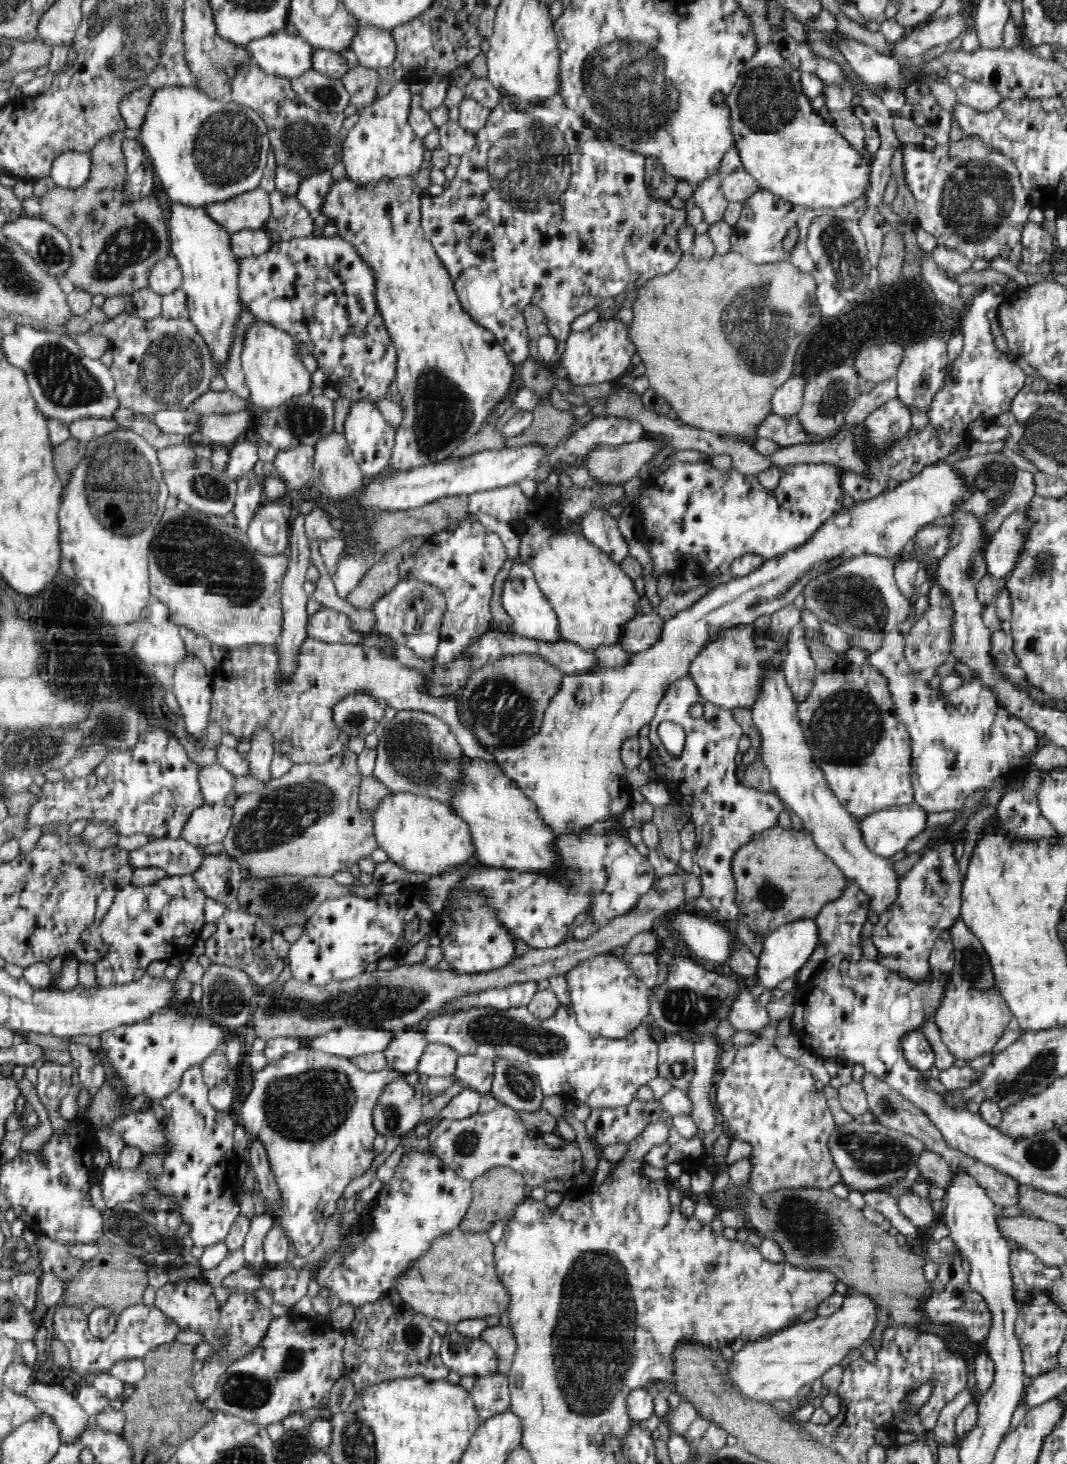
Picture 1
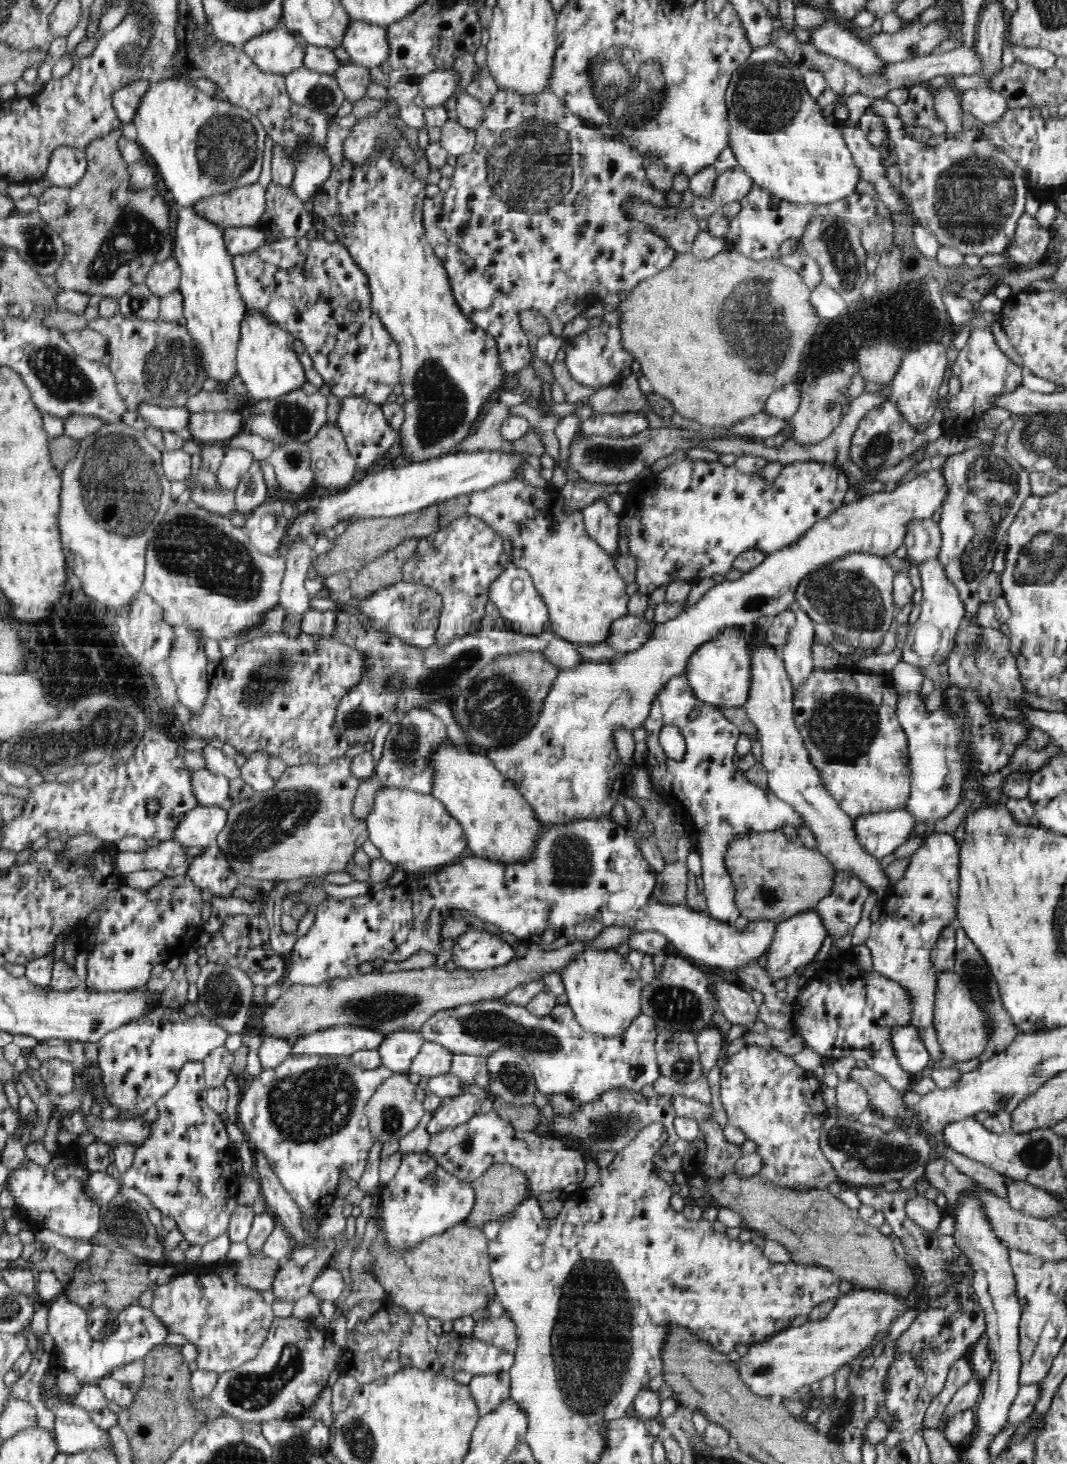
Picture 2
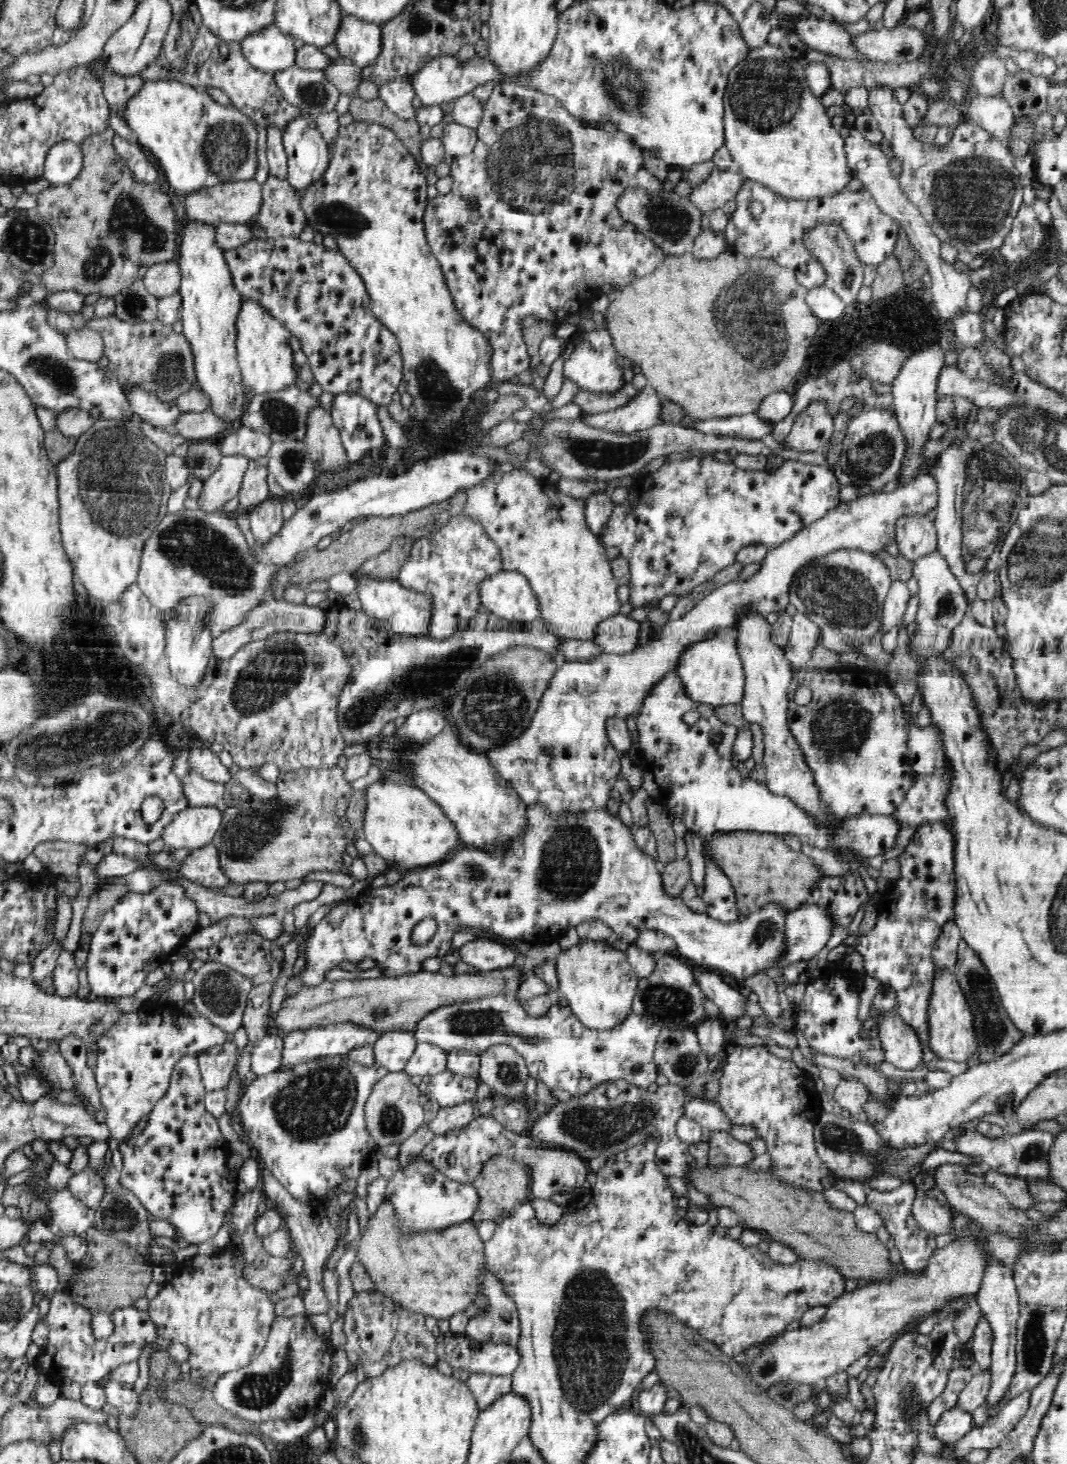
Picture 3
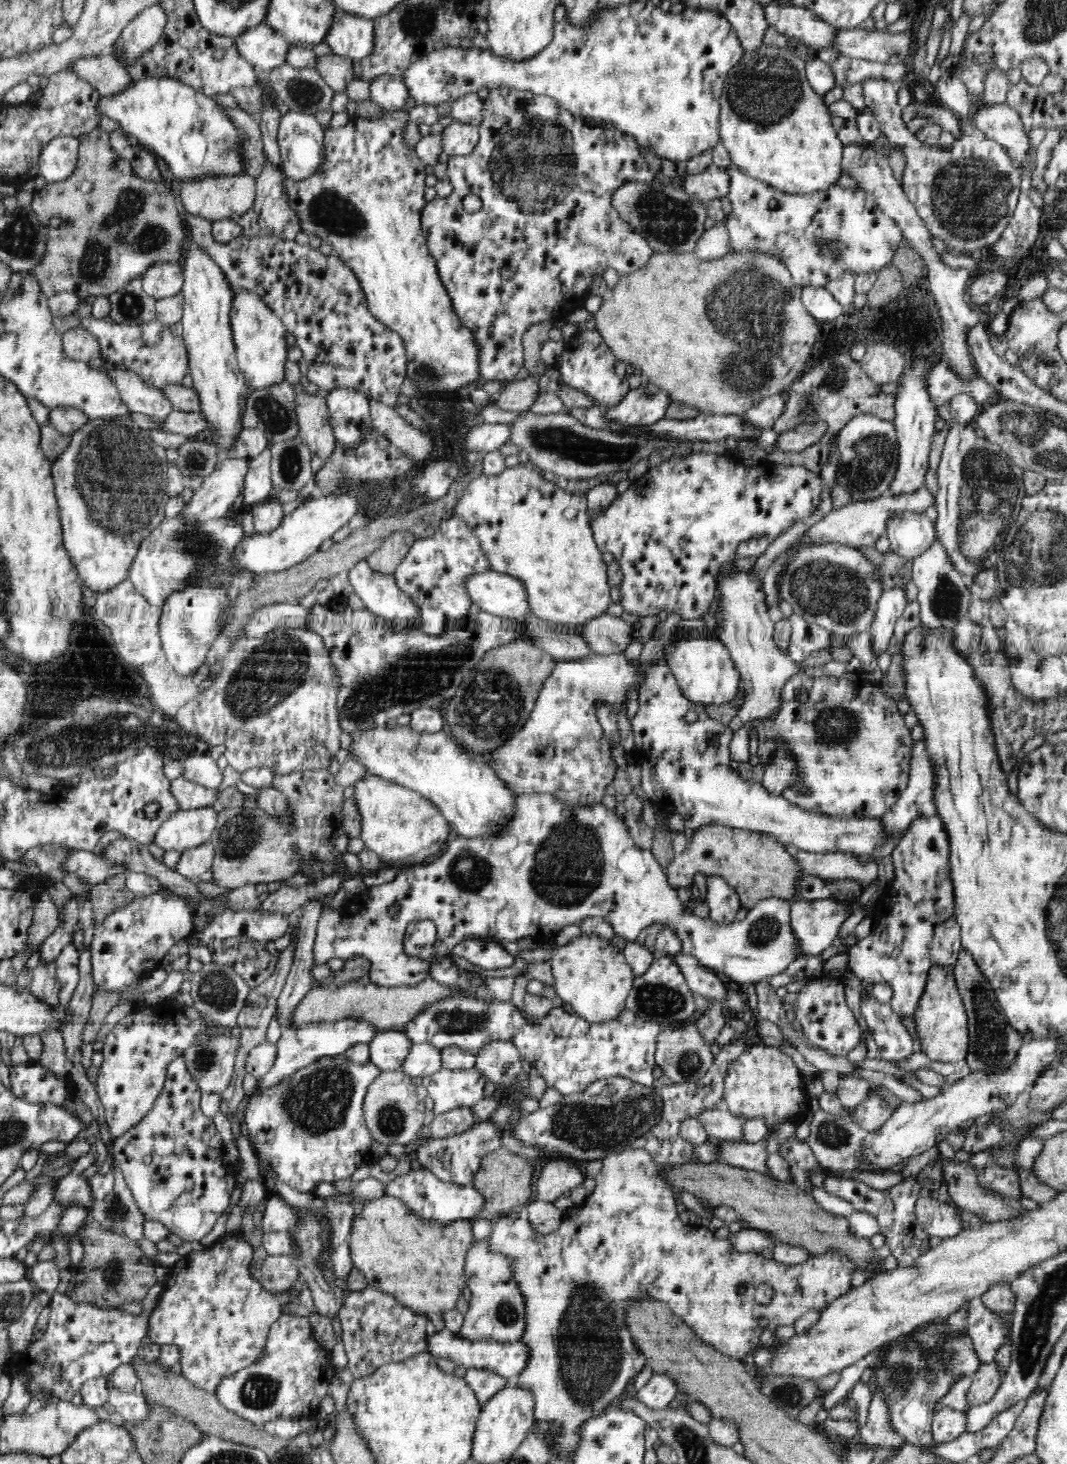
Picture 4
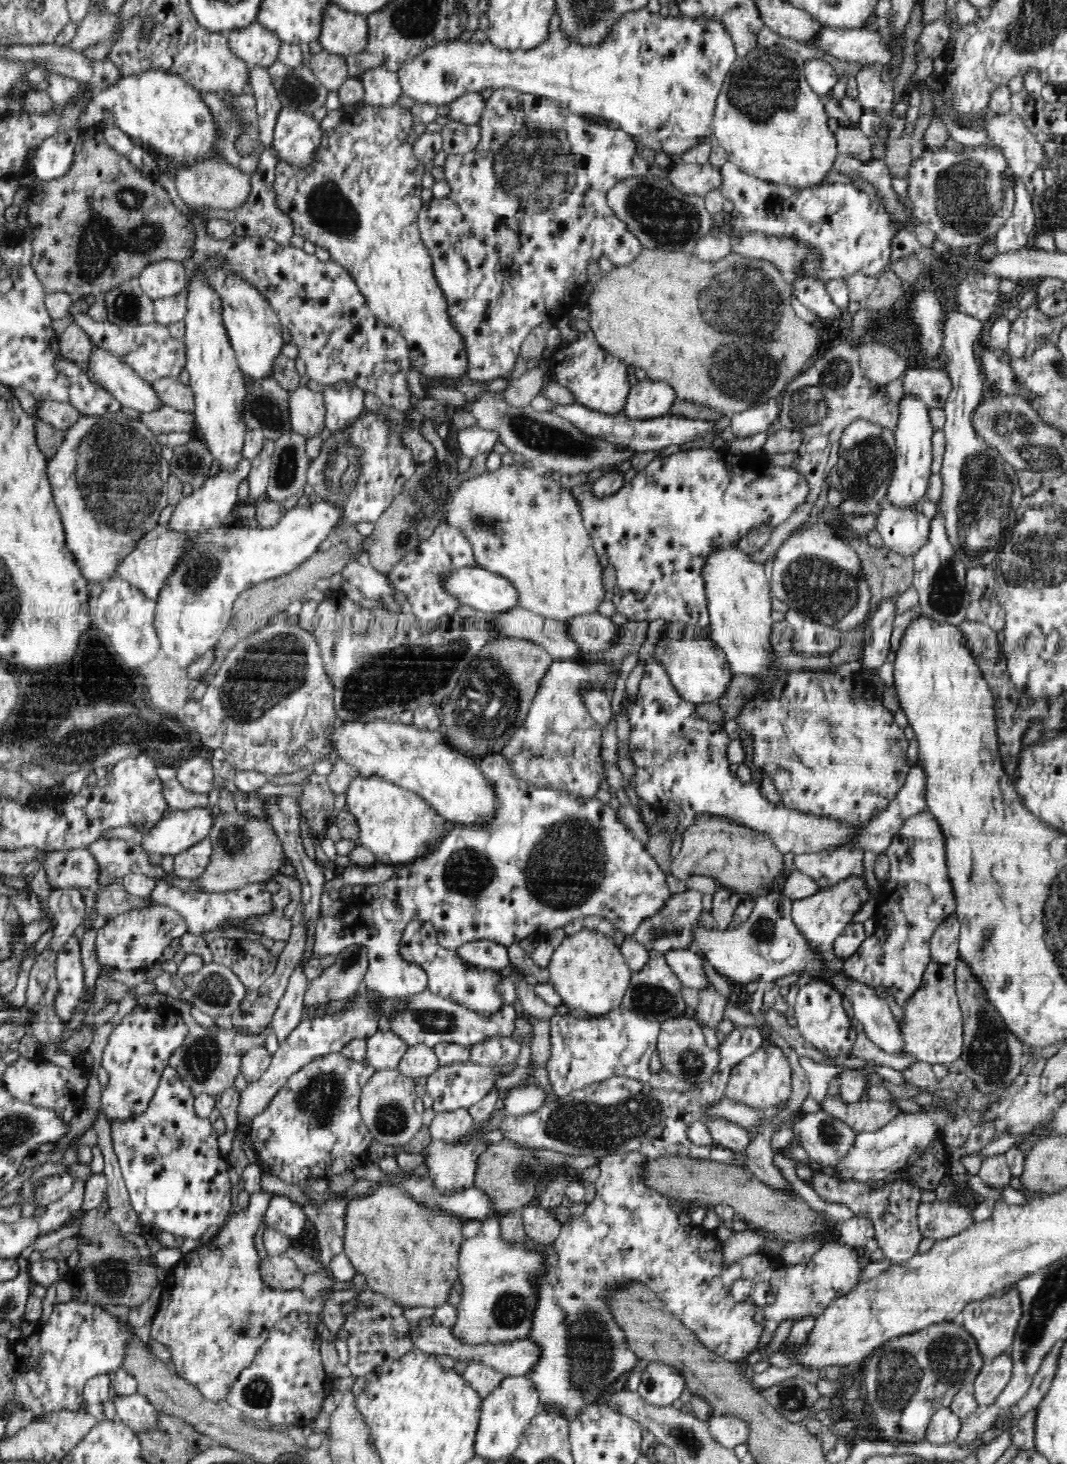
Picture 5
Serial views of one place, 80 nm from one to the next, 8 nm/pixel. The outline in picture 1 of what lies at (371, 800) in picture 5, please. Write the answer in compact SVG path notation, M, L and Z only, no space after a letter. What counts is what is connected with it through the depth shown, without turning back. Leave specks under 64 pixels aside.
M410 792L390 794L374 811L374 830L378 846L388 854L389 860L410 873L427 874L431 878L461 864L476 862L476 845L468 821L439 800Z

